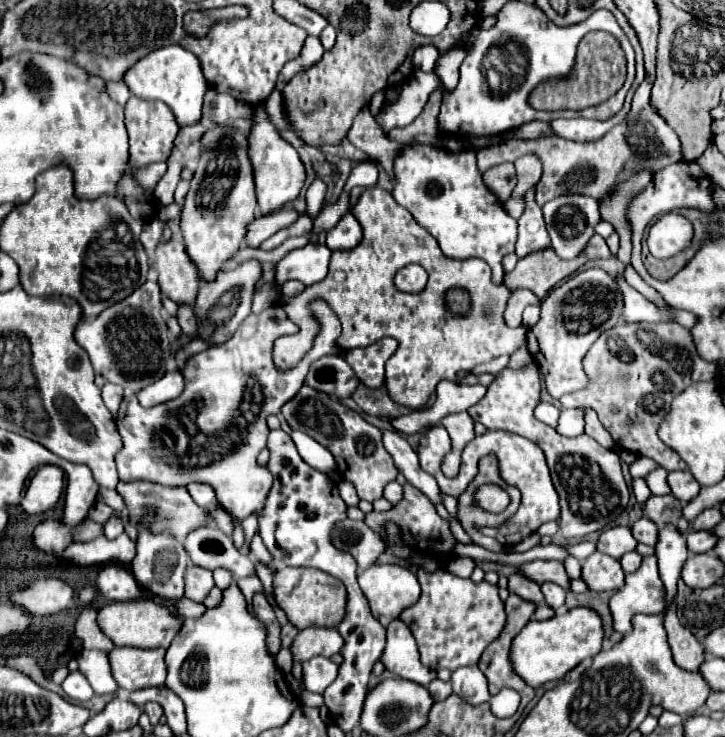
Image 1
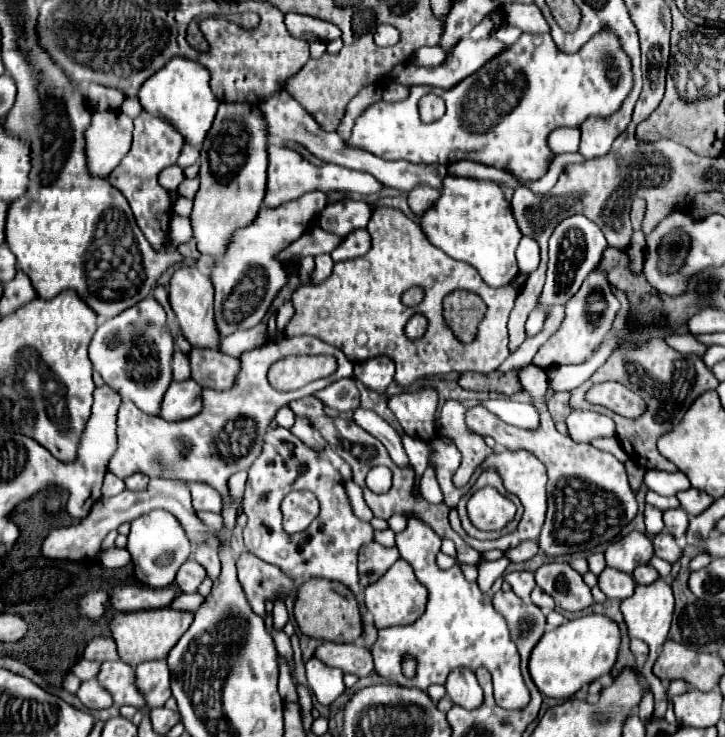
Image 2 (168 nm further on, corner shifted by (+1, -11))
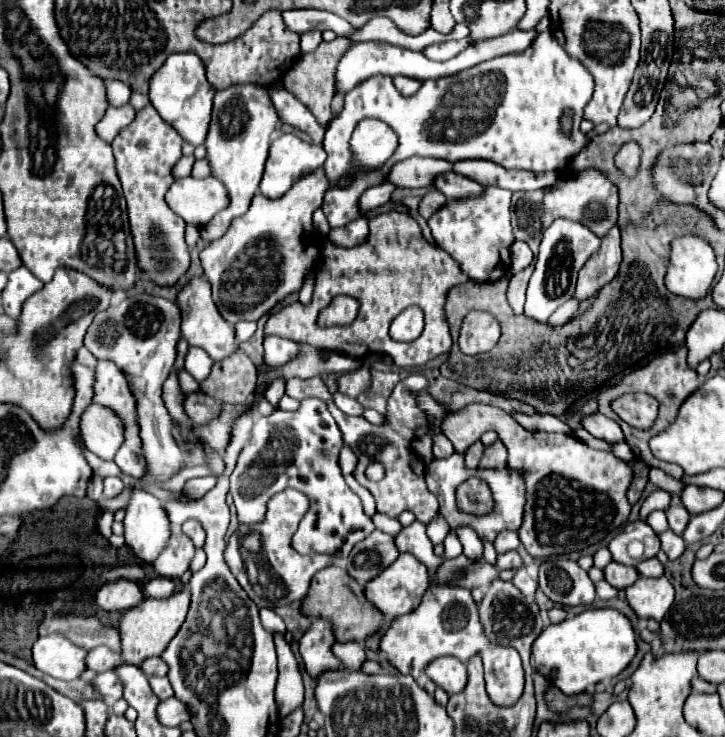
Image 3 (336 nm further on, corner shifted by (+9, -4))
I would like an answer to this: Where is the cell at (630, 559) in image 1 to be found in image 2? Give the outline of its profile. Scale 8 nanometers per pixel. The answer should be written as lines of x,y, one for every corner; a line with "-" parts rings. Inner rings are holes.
638,565
636,571
632,573
632,577
634,577
634,581
640,583
640,585
650,585
650,583
654,583
660,575
658,575
658,571
656,571
654,567
650,567
650,565

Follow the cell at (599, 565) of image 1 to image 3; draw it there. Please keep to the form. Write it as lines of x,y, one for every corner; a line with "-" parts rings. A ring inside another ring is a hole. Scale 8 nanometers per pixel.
610,562
604,568
604,580
610,586
614,586
616,590
624,590
624,588
628,588
630,584
634,584
638,580
638,572
632,566
622,566
618,562

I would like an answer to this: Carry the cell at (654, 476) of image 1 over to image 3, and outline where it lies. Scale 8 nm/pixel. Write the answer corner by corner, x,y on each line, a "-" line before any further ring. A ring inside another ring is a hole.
654,490
644,502
642,502
642,510
640,510
640,518
644,520
652,510
666,510
670,506
670,492
666,490

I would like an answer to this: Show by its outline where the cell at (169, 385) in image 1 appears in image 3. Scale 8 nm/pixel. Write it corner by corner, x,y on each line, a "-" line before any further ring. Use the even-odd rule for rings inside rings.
198,390
198,392
192,392
192,394
184,394
182,408
184,408
184,414
188,416
190,422
204,424
210,416
218,414
220,406
218,406
218,402
214,398
210,398
202,390

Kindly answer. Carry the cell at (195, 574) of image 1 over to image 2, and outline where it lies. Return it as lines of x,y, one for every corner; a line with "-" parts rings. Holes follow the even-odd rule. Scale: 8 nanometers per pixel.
188,559
178,569
178,575
176,575
174,583
178,583
182,593
194,593
198,589
198,585
204,581
204,577
206,577
206,569
200,563

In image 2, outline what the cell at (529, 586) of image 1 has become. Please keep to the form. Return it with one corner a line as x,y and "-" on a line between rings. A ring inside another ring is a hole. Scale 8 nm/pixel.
512,571
512,573
506,573
504,579
512,585
514,593
516,593
520,599
530,601
530,591
532,591
534,585
536,585
534,573
530,573
530,571

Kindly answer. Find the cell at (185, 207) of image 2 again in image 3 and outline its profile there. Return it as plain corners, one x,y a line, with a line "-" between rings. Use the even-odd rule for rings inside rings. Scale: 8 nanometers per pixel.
208,176
204,180
196,178
182,178
174,180
166,194
168,206
184,218
184,222
202,226
206,224
216,212
226,208
228,196
226,188
214,176

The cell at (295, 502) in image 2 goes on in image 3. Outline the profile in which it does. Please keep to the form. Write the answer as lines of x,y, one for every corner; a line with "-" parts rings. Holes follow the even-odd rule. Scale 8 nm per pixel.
286,488
270,498
266,520
262,524
254,524
250,528
240,526
228,540
224,558
232,574
240,582
240,586
256,602
258,608
286,606
290,602
302,600
308,592
312,576
332,562
330,556
300,556
298,552
290,548
290,536
296,532
298,522
302,520
306,510
308,510
308,496
304,496
296,488
-
246,560
260,560
264,568
260,568
252,576
248,574

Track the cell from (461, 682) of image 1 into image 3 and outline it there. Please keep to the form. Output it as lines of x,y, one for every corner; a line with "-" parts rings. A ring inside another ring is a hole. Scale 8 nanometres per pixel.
438,658
430,668
426,668
426,674
432,682
436,682
444,692
458,694
466,688
468,674
466,674
466,664
460,662
458,658

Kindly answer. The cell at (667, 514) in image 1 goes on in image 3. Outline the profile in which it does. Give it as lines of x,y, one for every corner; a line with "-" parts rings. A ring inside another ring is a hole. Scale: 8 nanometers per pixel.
682,504
666,508
666,516
668,516
670,530
672,530
674,534
682,534
684,528
686,528
686,524
688,524
688,520
690,520
690,514
686,512
686,508
684,508

